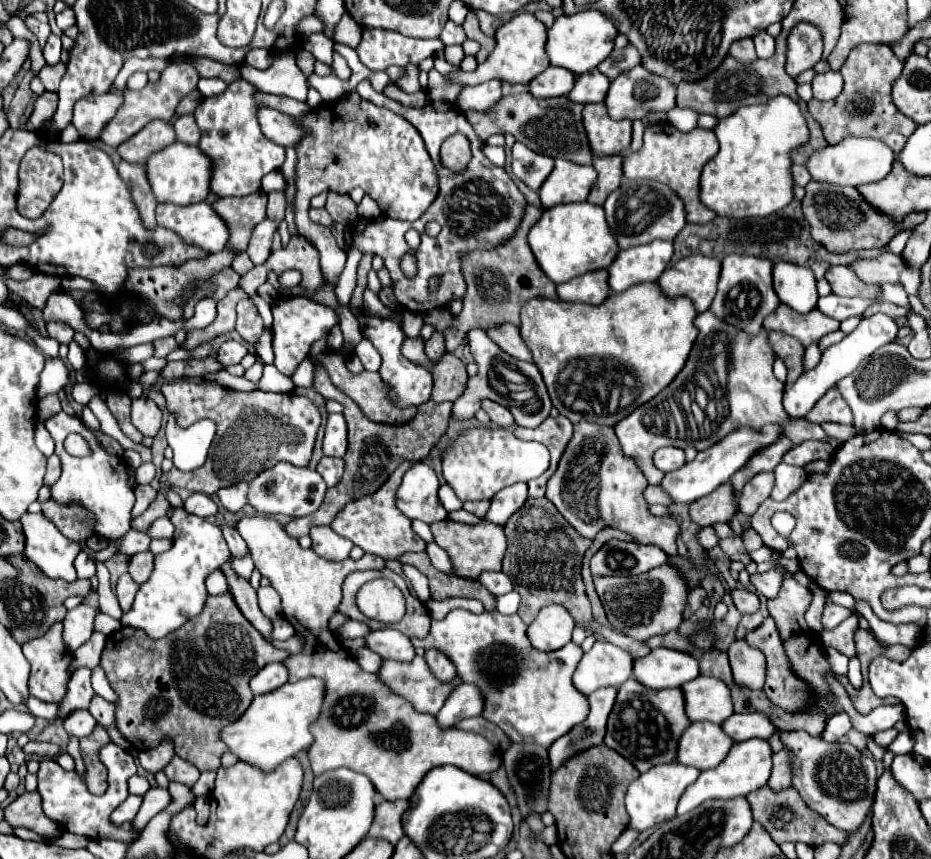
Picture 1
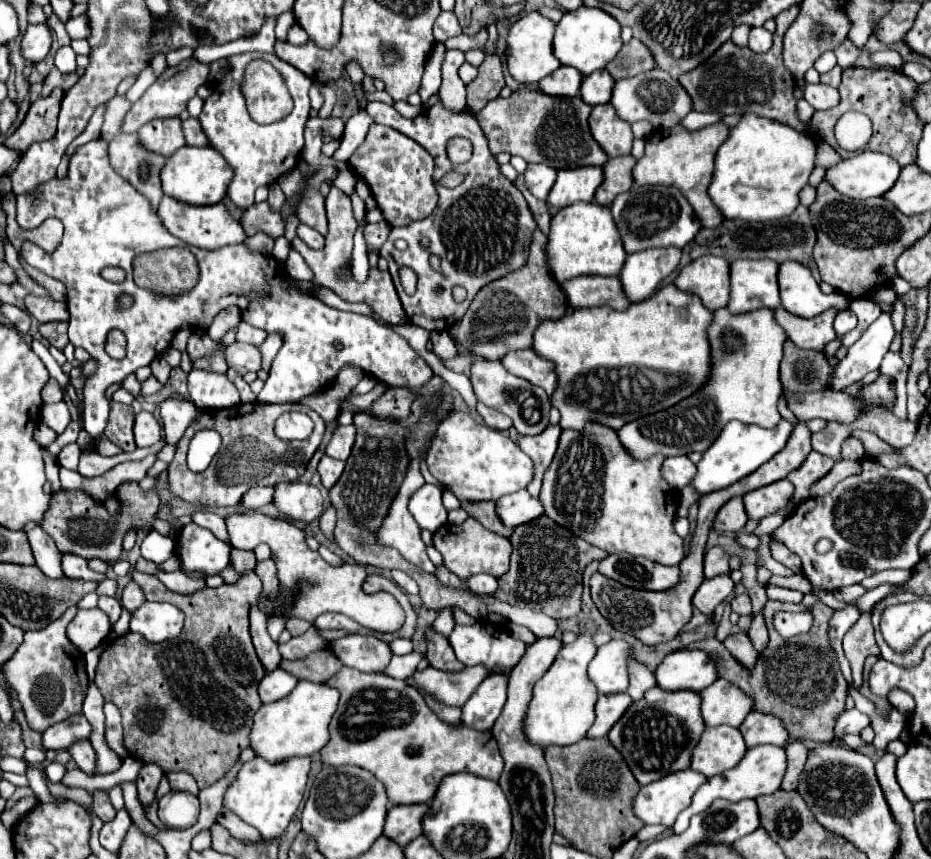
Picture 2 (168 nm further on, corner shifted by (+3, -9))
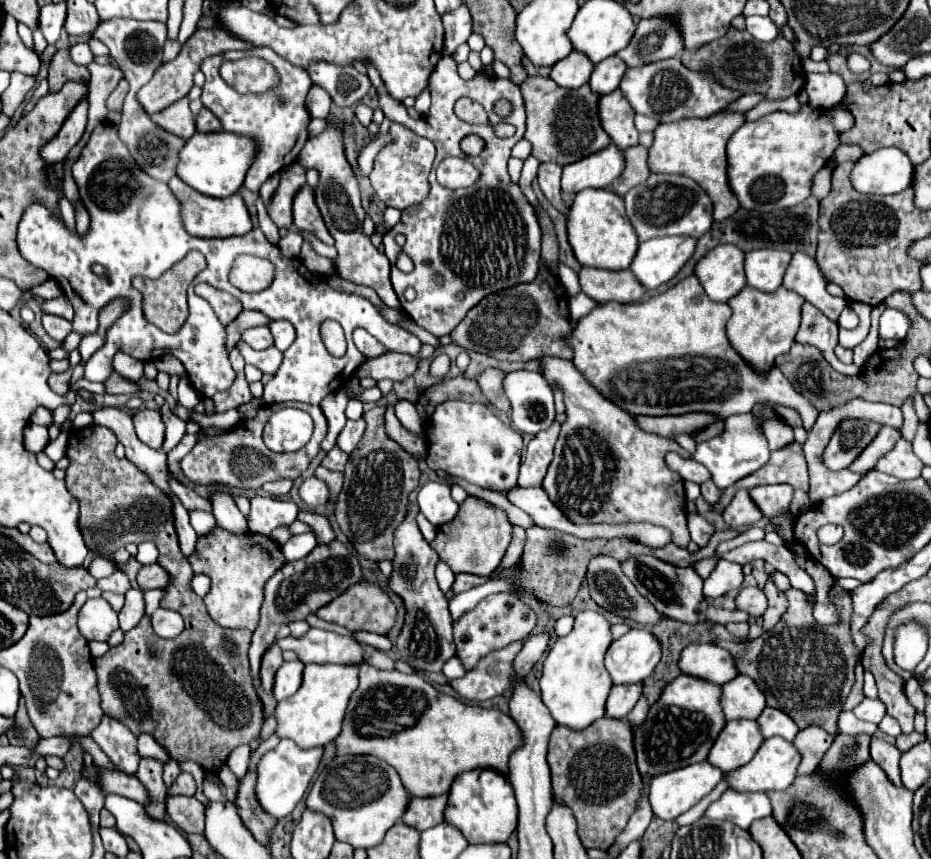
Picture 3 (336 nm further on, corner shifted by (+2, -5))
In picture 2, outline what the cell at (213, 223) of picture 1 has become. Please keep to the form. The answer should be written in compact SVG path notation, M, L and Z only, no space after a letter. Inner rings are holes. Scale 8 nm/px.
M163 196L157 214L159 214L163 226L173 236L177 236L179 240L183 240L189 246L197 246L197 248L205 248L205 250L217 250L221 246L241 244L247 238L241 224L229 216L227 208L221 202L213 204L213 206L189 206L189 204L177 202L169 196Z

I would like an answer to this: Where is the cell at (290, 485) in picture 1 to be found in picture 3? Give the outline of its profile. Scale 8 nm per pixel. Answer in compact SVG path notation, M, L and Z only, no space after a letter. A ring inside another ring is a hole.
M310 476L300 486L300 496L308 506L322 506L330 500L328 484L316 476Z

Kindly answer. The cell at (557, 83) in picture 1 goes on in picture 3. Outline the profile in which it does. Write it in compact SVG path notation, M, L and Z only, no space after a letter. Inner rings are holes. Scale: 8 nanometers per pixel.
M572 50L570 56L562 58L560 62L556 62L552 66L552 74L550 78L564 88L578 88L582 84L586 84L590 80L594 64L590 62L590 58L586 58L586 54Z

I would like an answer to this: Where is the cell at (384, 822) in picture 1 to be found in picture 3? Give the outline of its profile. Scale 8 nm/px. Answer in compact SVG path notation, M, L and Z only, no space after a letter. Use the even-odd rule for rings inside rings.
M440 794L434 798L412 798L406 814L402 816L402 822L424 832L444 822L446 804L448 804L448 794Z

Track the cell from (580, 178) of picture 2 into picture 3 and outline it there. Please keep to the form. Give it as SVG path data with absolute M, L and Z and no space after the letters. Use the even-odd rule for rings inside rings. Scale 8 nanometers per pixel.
M614 144L568 164L562 174L562 192L576 194L584 188L606 188L624 170L624 154Z

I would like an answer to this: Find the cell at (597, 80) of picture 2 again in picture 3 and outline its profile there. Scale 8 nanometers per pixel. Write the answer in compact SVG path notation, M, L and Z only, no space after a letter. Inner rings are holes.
M610 56L594 66L594 72L588 84L598 94L610 94L620 86L624 72L626 72L626 64L622 64L618 56Z

